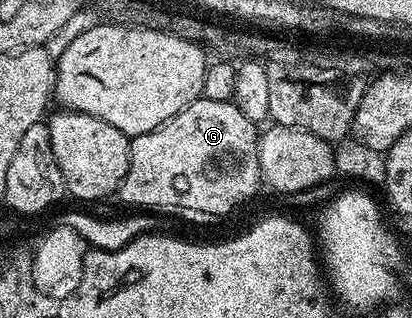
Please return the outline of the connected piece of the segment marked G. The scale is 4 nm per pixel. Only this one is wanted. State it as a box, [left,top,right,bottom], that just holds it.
[121,96,261,217]

